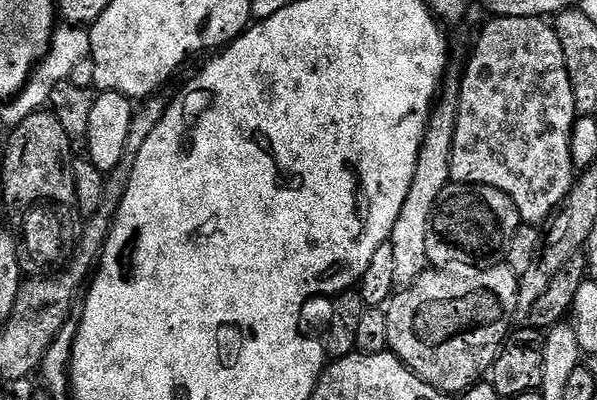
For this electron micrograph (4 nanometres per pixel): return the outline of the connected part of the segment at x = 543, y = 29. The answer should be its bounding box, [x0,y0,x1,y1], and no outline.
[451,16,577,225]

